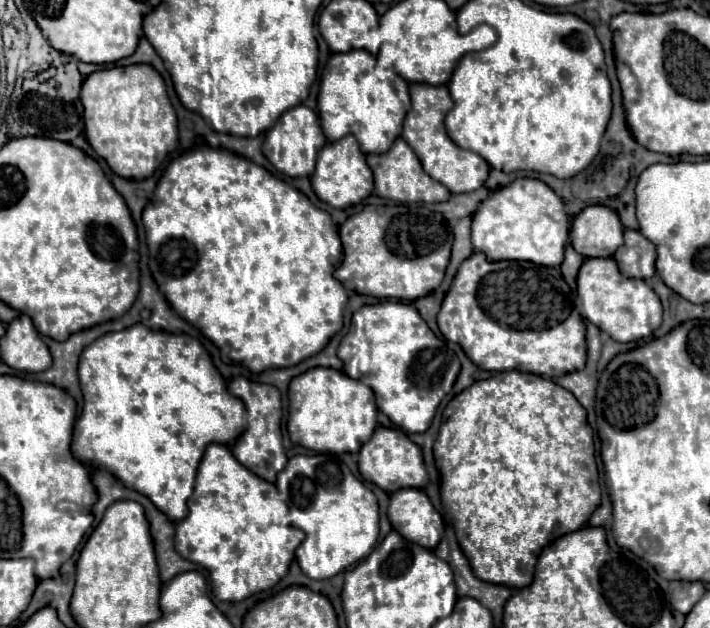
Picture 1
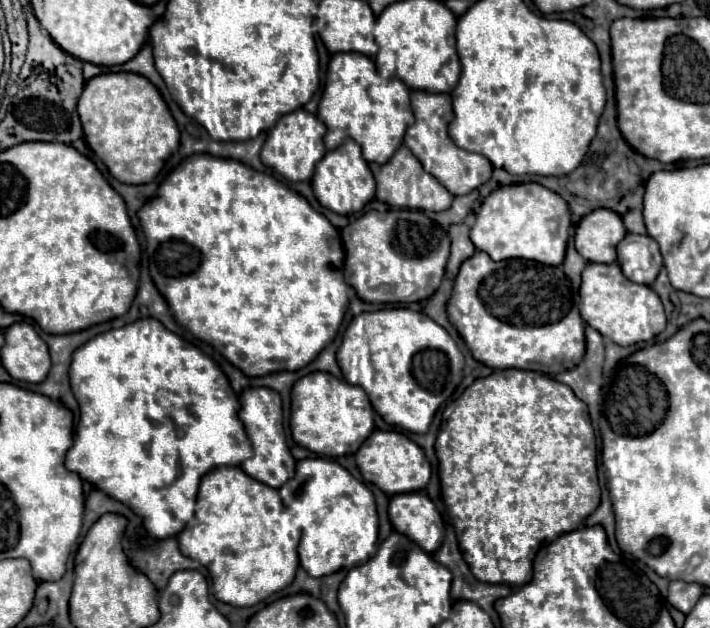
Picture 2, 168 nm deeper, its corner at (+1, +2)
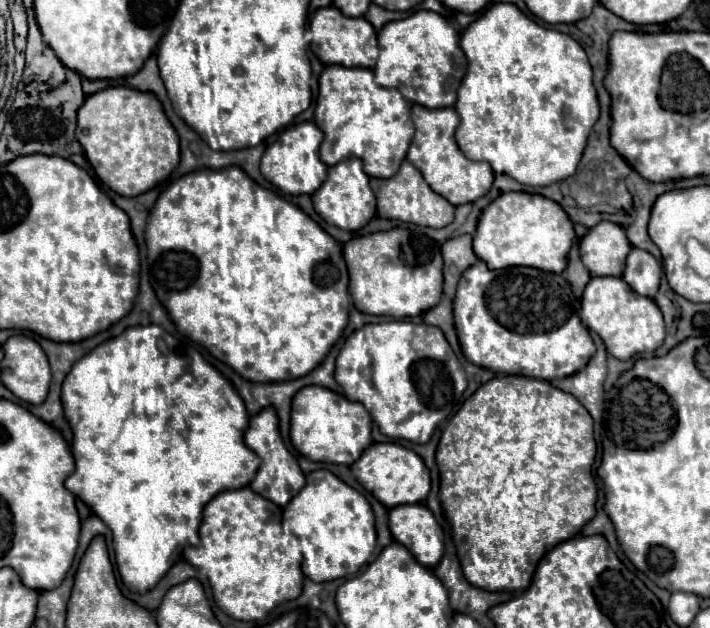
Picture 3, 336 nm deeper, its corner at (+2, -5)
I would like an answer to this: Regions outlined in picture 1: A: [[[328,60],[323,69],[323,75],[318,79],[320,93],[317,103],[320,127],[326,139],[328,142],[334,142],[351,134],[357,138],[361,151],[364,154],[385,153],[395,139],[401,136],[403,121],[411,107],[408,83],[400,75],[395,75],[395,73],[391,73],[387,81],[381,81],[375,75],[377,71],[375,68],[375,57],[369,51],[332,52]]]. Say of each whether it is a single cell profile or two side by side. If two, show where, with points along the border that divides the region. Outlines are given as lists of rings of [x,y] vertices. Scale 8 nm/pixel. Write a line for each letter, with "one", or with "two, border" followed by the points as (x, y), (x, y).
A: one

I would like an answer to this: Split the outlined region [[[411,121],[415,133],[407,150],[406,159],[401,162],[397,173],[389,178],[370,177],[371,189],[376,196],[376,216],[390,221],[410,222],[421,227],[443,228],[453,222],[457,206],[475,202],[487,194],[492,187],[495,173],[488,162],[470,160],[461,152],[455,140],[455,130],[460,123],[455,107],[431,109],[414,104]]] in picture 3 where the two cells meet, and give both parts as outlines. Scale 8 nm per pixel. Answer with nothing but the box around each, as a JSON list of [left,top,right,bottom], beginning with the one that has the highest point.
[[406,104,495,207],[370,159,456,228]]

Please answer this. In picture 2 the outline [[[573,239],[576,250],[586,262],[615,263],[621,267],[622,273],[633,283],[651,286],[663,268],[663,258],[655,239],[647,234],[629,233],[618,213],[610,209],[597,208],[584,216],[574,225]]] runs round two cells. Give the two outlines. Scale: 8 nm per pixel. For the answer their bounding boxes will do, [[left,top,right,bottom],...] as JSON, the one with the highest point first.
[[573,208,627,262],[617,232,663,286]]

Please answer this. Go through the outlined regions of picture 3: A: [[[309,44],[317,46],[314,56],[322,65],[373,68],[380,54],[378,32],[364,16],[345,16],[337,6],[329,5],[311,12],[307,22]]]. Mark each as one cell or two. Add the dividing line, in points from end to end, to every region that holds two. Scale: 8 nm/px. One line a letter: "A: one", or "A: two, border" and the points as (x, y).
A: one

